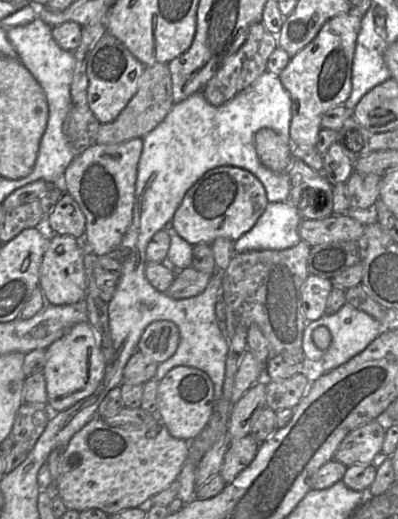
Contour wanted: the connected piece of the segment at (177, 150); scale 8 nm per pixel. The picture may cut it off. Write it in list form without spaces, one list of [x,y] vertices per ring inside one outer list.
[[[265,71],[251,86],[225,105],[217,107],[211,105],[202,91],[174,104],[166,118],[143,138],[143,148],[138,163],[132,223],[120,245],[110,254],[121,264],[121,275],[113,297],[107,303],[114,355],[111,362],[106,364],[104,375],[107,375],[109,368],[112,368],[116,370],[116,375],[119,375],[119,383],[122,383],[124,368],[131,356],[137,351],[139,339],[146,327],[155,321],[171,321],[179,329],[179,345],[172,357],[159,363],[153,380],[159,383],[174,367],[197,368],[204,371],[211,379],[215,403],[221,399],[229,350],[229,340],[222,335],[215,314],[215,304],[221,298],[222,271],[217,270],[213,274],[206,289],[198,296],[175,300],[165,293],[157,291],[147,280],[145,275],[145,268],[148,263],[146,249],[152,237],[158,231],[166,229],[171,223],[188,190],[208,171],[217,167],[234,166],[245,169],[262,182],[269,202],[288,201],[291,190],[290,176],[288,172],[275,173],[262,164],[256,152],[255,135],[262,128],[271,128],[282,137],[285,143],[291,143],[291,118],[292,101],[280,81],[279,75]]]

